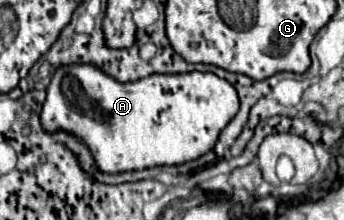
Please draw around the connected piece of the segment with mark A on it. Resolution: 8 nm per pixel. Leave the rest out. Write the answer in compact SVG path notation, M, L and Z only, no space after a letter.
M92 63L60 65L46 89L48 97L42 109L42 127L46 131L70 131L78 135L94 153L96 165L104 173L122 173L156 165L180 165L208 153L220 131L238 113L238 93L214 73L184 73L184 75L148 75L136 83L120 83Z

